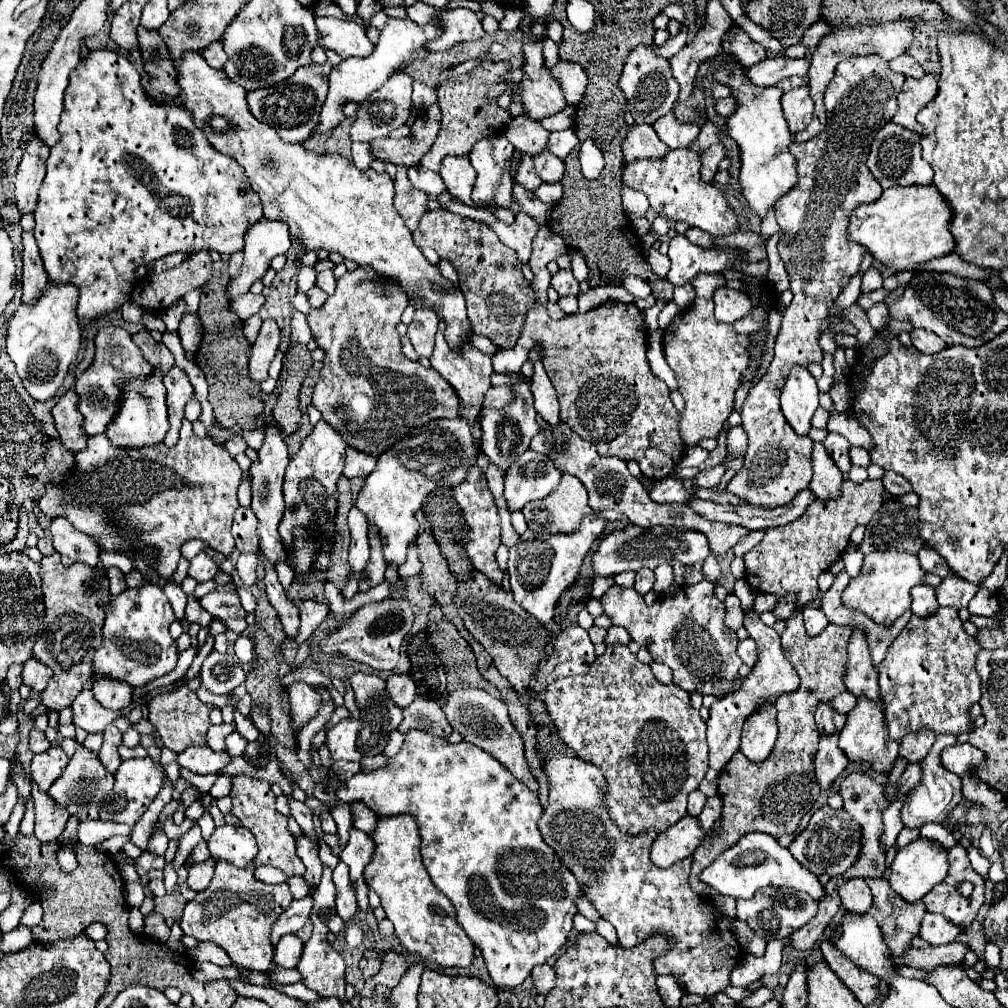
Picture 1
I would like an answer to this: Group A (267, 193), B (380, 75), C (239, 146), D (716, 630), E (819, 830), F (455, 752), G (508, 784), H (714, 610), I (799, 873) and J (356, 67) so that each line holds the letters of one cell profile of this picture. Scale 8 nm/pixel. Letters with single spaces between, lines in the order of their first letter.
A C
B J
D H
E
F G
I

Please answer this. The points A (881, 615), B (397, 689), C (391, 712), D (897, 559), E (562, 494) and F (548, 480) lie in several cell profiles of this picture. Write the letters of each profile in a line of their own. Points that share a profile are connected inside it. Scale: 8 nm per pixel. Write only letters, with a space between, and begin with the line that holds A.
A D
B
C
E
F

